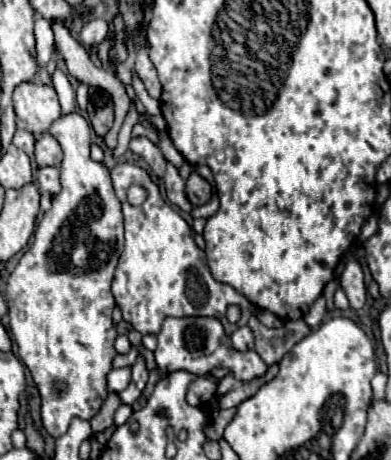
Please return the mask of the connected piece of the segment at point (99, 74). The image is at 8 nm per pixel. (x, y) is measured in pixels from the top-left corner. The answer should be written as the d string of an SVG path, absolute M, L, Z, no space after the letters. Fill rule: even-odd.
M53 24L53 32L55 32L55 44L57 44L57 54L65 60L67 70L71 76L75 76L79 82L83 84L91 84L91 86L99 86L103 90L107 90L115 102L115 124L111 126L111 130L103 136L103 142L107 148L115 148L117 146L117 132L123 124L123 118L129 110L131 98L125 94L125 86L123 82L107 68L97 68L93 64L93 60L89 58L87 48L83 48L63 24Z

